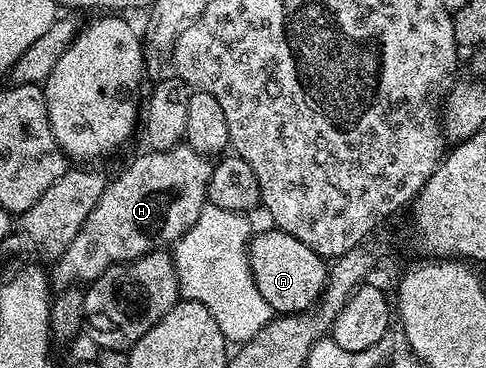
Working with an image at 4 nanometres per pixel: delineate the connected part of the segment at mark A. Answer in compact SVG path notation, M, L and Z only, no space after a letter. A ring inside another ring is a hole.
M270 229L252 234L247 244L247 256L253 273L253 281L257 281L257 289L261 289L261 297L269 301L272 312L280 315L295 315L298 311L307 311L318 302L327 284L328 264L323 256L313 253L309 245L301 245L297 237L289 237L289 233L278 229Z

